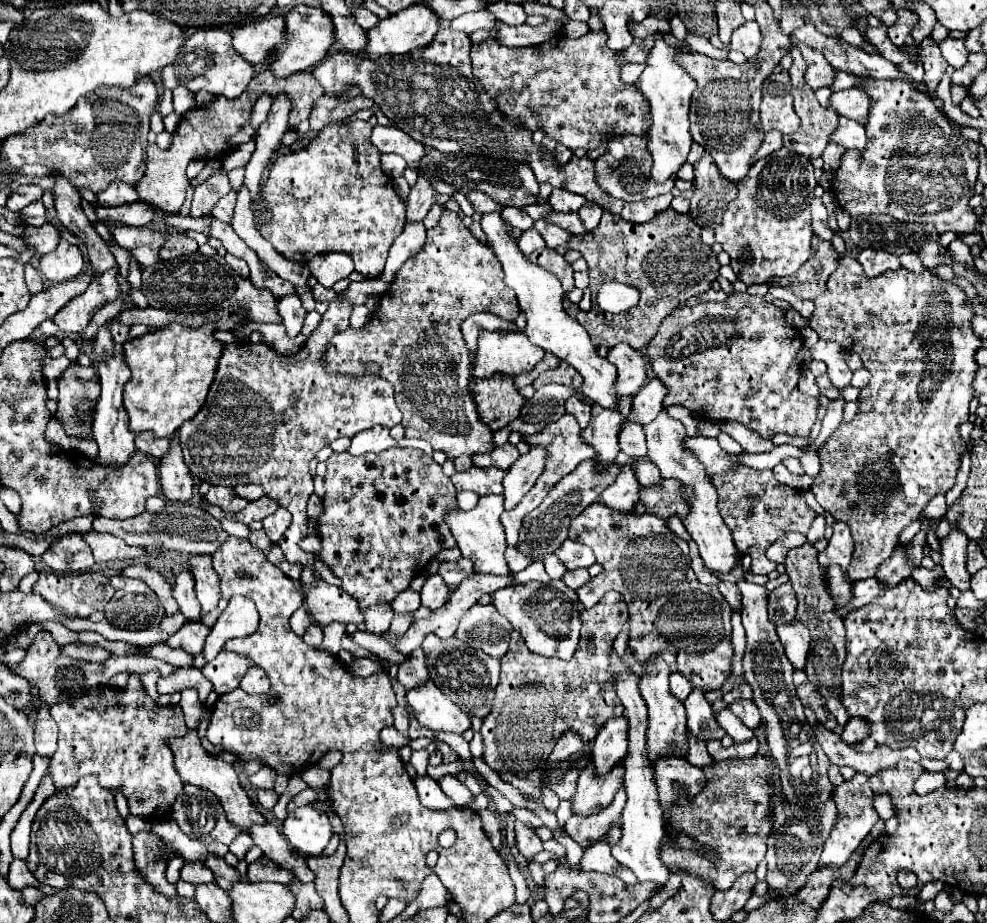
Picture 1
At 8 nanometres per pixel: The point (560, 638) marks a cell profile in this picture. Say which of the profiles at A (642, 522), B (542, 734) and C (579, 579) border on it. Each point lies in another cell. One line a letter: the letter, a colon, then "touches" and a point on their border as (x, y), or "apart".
A: touches (579, 601)
B: touches (580, 638)
C: touches (567, 585)

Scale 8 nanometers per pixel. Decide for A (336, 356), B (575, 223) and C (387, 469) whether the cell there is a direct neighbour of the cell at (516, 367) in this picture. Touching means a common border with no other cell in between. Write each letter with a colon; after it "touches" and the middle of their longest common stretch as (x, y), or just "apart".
A: touches (473, 366)
B: apart
C: apart

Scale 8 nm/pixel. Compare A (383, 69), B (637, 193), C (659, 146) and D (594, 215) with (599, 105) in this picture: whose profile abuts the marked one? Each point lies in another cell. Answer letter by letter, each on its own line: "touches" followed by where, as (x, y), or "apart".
A: touches (491, 99)
B: touches (625, 133)
C: touches (647, 106)
D: apart

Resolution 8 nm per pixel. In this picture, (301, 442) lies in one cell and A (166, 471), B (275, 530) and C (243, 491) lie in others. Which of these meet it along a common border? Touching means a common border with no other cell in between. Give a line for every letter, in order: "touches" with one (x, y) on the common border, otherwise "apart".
A: touches (184, 459)
B: touches (290, 521)
C: touches (252, 484)

